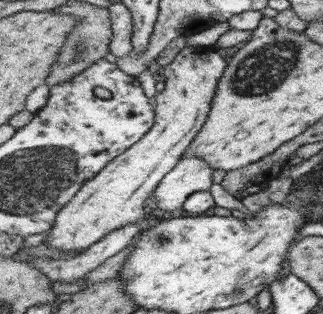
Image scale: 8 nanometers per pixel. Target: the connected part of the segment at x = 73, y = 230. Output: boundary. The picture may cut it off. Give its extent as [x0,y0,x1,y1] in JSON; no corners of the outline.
[42,46,226,254]

